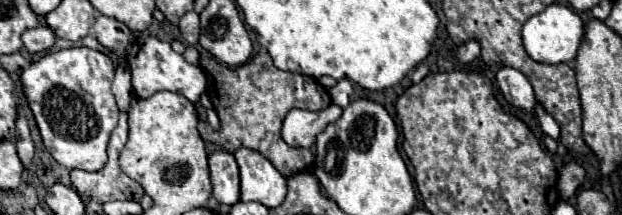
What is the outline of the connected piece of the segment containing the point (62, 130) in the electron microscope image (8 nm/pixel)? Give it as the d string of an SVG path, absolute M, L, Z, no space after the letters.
M65 48L21 70L21 86L35 116L43 144L65 168L97 172L107 162L107 140L117 126L117 102L111 92L113 60L91 48Z

